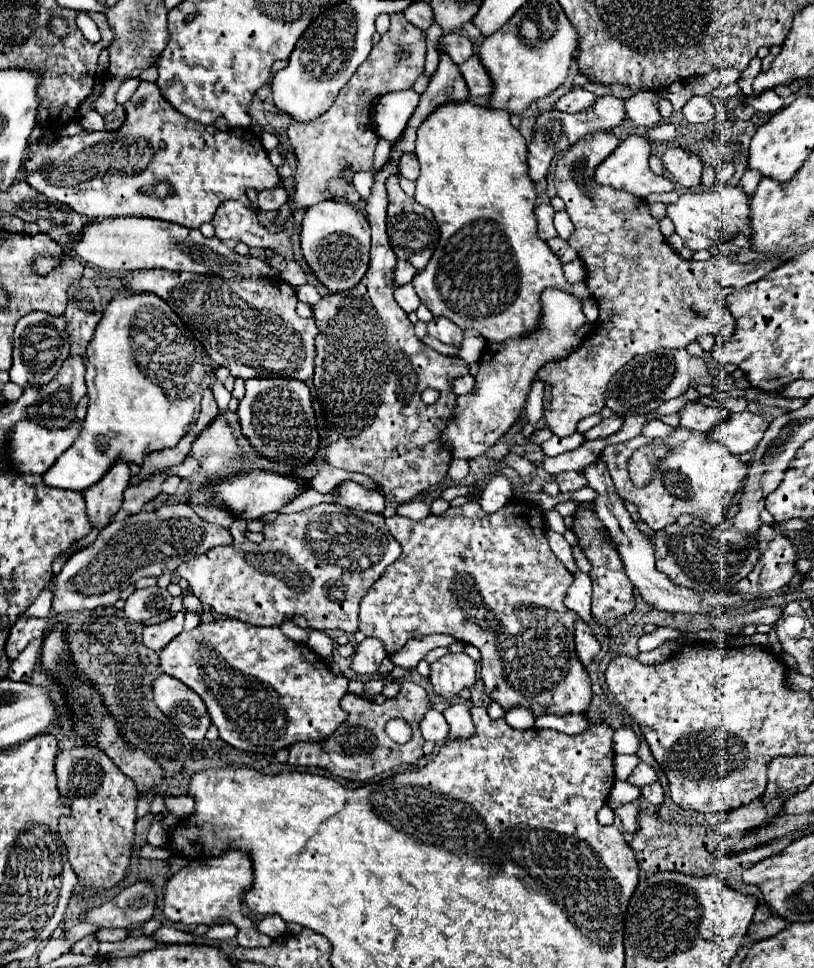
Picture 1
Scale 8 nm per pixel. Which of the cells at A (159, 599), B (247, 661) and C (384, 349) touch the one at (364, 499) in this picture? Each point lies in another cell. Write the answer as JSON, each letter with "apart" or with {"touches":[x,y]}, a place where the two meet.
{"A":"apart","B":"apart","C":{"touches":[382,495]}}

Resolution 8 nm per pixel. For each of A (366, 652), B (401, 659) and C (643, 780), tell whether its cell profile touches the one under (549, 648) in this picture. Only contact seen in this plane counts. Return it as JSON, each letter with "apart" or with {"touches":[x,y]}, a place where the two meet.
{"A":{"touches":[381,641]},"B":{"touches":[424,635]},"C":"apart"}

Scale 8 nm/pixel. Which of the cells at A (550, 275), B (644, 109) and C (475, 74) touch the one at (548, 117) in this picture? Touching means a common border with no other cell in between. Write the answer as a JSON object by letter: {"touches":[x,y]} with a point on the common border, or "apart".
{"A":{"touches":[527,167]},"B":{"touches":[624,109]},"C":"apart"}

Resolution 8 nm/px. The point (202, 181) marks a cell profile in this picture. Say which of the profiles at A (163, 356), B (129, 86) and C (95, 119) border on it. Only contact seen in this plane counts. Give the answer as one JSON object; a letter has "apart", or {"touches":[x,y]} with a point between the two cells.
{"A":"apart","B":{"touches":[133,92]},"C":{"touches":[95,130]}}

